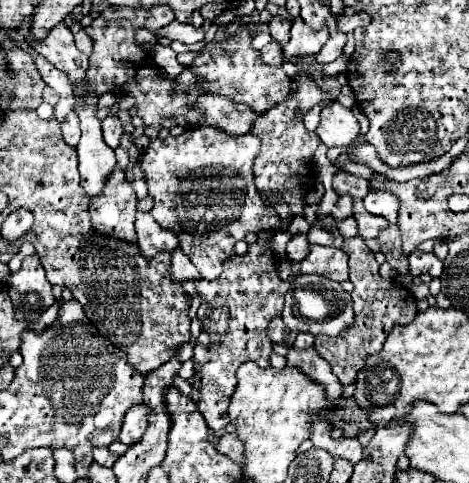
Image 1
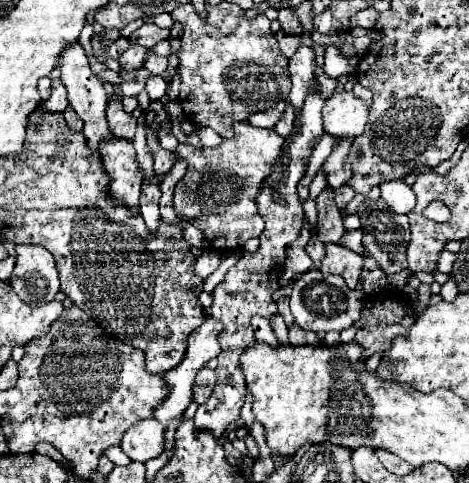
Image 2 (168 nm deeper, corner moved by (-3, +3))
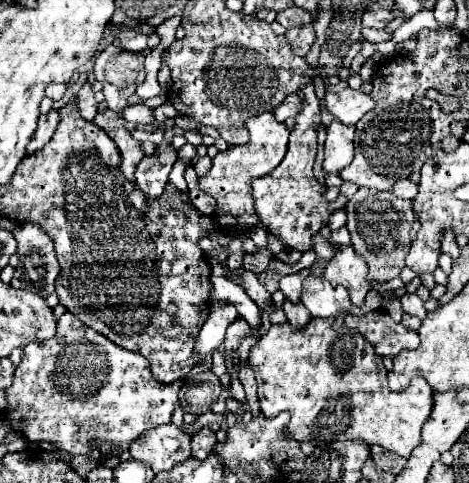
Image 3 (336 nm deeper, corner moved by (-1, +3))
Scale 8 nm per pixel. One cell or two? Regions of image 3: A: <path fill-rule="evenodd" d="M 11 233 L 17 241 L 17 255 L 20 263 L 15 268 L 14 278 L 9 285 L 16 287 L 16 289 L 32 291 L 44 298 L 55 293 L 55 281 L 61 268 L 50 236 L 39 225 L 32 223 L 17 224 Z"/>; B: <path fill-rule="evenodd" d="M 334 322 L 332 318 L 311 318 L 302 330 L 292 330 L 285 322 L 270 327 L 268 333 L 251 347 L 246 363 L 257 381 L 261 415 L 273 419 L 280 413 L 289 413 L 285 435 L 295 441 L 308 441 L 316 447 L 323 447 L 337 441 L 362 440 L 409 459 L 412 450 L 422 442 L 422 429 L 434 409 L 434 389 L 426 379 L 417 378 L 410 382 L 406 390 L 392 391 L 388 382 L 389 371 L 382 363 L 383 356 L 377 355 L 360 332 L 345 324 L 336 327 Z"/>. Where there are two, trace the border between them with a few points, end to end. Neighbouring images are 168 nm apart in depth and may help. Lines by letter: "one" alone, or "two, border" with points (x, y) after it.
A: one
B: one

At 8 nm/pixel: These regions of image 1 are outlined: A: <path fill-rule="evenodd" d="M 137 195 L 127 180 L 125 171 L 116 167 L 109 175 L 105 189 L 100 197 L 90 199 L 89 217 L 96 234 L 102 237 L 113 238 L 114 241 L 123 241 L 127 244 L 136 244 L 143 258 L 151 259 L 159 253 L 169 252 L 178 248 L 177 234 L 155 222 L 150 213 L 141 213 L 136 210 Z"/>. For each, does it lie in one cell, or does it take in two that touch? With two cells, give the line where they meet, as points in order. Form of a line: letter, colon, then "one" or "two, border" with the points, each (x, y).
A: two, border (138, 212), (135, 215), (133, 224), (136, 243)

